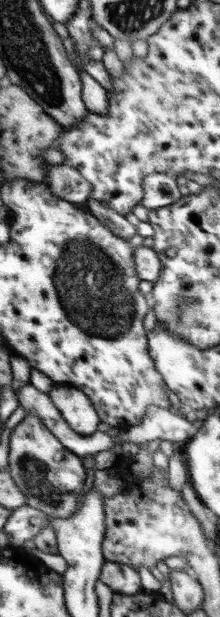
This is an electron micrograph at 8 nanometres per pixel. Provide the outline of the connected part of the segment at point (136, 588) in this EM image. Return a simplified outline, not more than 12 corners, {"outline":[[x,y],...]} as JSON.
{"outline":[[106,562],[99,580],[122,595],[143,591],[138,569]]}

